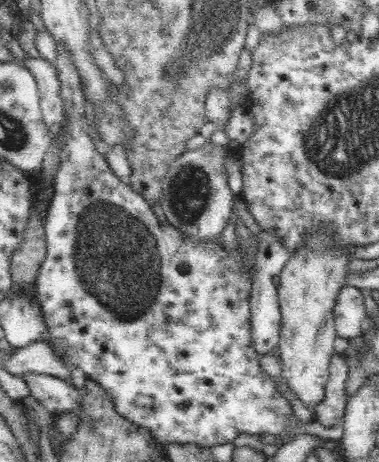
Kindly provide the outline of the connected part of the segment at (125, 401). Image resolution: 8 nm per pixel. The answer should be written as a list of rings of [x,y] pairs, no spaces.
[[[59,37],[55,39],[56,43],[56,58],[55,58],[55,66],[58,70],[58,77],[60,78],[62,84],[62,98],[64,98],[64,105],[69,107],[72,110],[72,121],[70,133],[71,136],[68,137],[68,143],[66,147],[64,147],[64,153],[62,153],[62,161],[60,161],[60,167],[57,171],[57,174],[54,176],[54,197],[52,202],[50,203],[50,208],[48,209],[47,219],[44,221],[45,224],[45,234],[47,237],[47,248],[48,248],[48,257],[46,257],[46,262],[43,264],[43,269],[40,271],[40,275],[38,280],[36,281],[36,293],[37,297],[39,298],[40,302],[42,302],[42,308],[44,308],[44,314],[46,314],[46,321],[48,324],[51,325],[52,328],[52,336],[54,336],[54,347],[58,346],[60,349],[64,349],[66,353],[70,356],[70,360],[73,361],[77,366],[79,366],[85,373],[90,374],[92,381],[98,381],[100,384],[104,385],[104,388],[110,392],[110,396],[114,398],[116,402],[116,408],[120,411],[121,414],[124,416],[134,420],[136,423],[140,425],[144,425],[152,430],[152,432],[156,433],[156,436],[159,437],[162,443],[168,443],[171,441],[178,441],[178,442],[196,442],[203,446],[214,446],[220,445],[221,443],[233,443],[234,438],[241,433],[247,434],[263,434],[263,433],[272,433],[277,434],[280,430],[287,428],[293,428],[293,419],[291,419],[292,409],[290,407],[290,403],[284,398],[284,395],[276,389],[276,382],[274,382],[274,377],[268,374],[266,370],[264,370],[264,354],[260,352],[260,349],[256,348],[255,342],[255,333],[252,332],[252,291],[254,291],[254,270],[249,267],[247,261],[245,261],[243,249],[240,248],[240,244],[236,245],[236,247],[226,247],[224,245],[224,239],[222,239],[221,235],[217,238],[210,238],[204,239],[198,236],[192,236],[192,234],[187,234],[184,230],[176,227],[172,222],[168,219],[160,219],[156,213],[154,213],[152,203],[144,197],[144,195],[138,193],[137,191],[133,191],[132,188],[126,185],[124,182],[120,181],[113,173],[109,170],[108,164],[105,162],[104,156],[102,151],[99,147],[96,147],[91,142],[89,133],[87,132],[88,125],[85,119],[85,106],[84,106],[84,99],[82,92],[79,90],[79,81],[80,81],[80,71],[79,66],[76,65],[76,58],[75,52],[73,47],[71,47],[68,43],[65,43]]]

